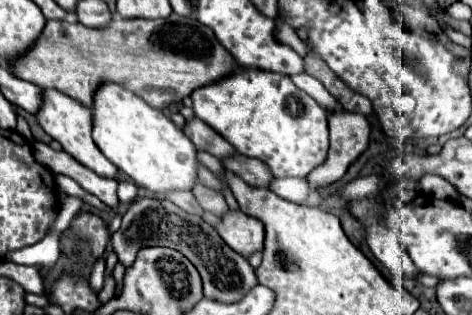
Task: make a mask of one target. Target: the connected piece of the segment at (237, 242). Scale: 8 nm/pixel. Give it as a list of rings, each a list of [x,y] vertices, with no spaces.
[[[229,211],[215,229],[221,235],[221,239],[243,257],[263,251],[265,243],[263,225],[241,211]]]

